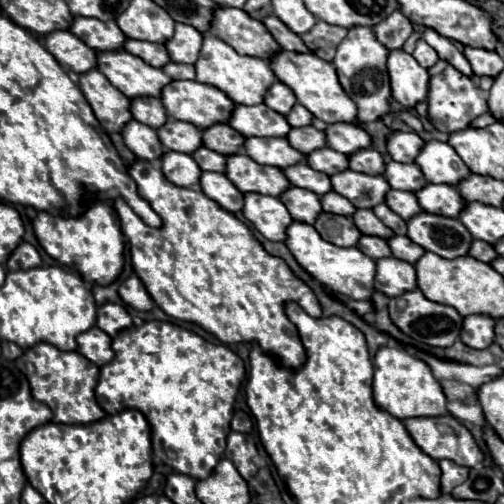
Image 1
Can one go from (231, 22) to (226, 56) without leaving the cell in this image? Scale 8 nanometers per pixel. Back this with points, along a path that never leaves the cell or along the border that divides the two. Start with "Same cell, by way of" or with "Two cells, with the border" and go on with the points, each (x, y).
Two cells, with the border (210, 34), (228, 43), (239, 54), (257, 57), (258, 59), (270, 62)

